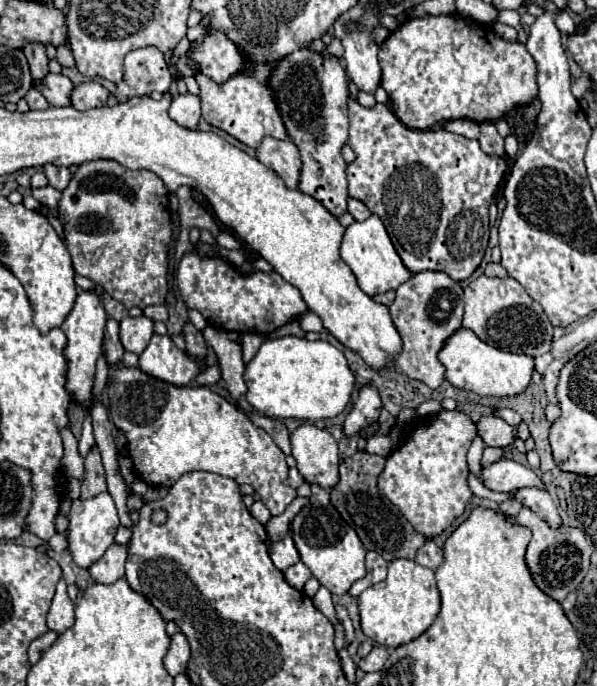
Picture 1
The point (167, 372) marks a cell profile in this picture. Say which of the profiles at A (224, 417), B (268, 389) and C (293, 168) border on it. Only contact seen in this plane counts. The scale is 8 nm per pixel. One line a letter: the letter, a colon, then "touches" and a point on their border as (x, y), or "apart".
A: touches (162, 379)
B: apart
C: apart

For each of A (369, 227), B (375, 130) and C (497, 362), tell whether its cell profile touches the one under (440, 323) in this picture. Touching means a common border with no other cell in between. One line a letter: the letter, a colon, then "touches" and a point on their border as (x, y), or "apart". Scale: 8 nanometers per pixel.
A: touches (403, 282)
B: touches (438, 270)
C: touches (439, 351)

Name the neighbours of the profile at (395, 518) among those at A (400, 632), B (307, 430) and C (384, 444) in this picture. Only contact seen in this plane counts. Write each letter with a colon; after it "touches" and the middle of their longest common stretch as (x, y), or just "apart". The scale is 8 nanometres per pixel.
A: touches (401, 557)
B: touches (338, 473)
C: touches (374, 454)

